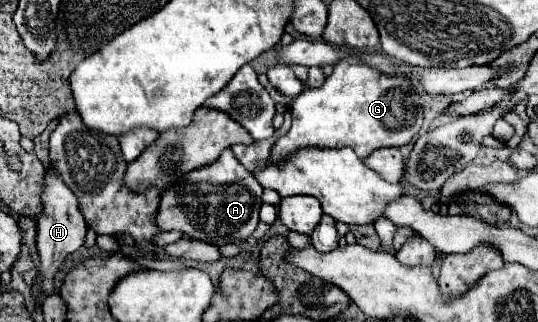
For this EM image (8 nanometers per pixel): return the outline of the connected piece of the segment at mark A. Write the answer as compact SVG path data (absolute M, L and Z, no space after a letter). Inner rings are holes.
M226 149L210 167L206 165L198 171L192 171L190 175L184 175L180 183L164 191L156 223L164 231L176 229L192 239L200 239L212 245L240 243L254 233L258 225L260 205L262 185L236 161L234 153ZM200 185L208 185L206 191Z

